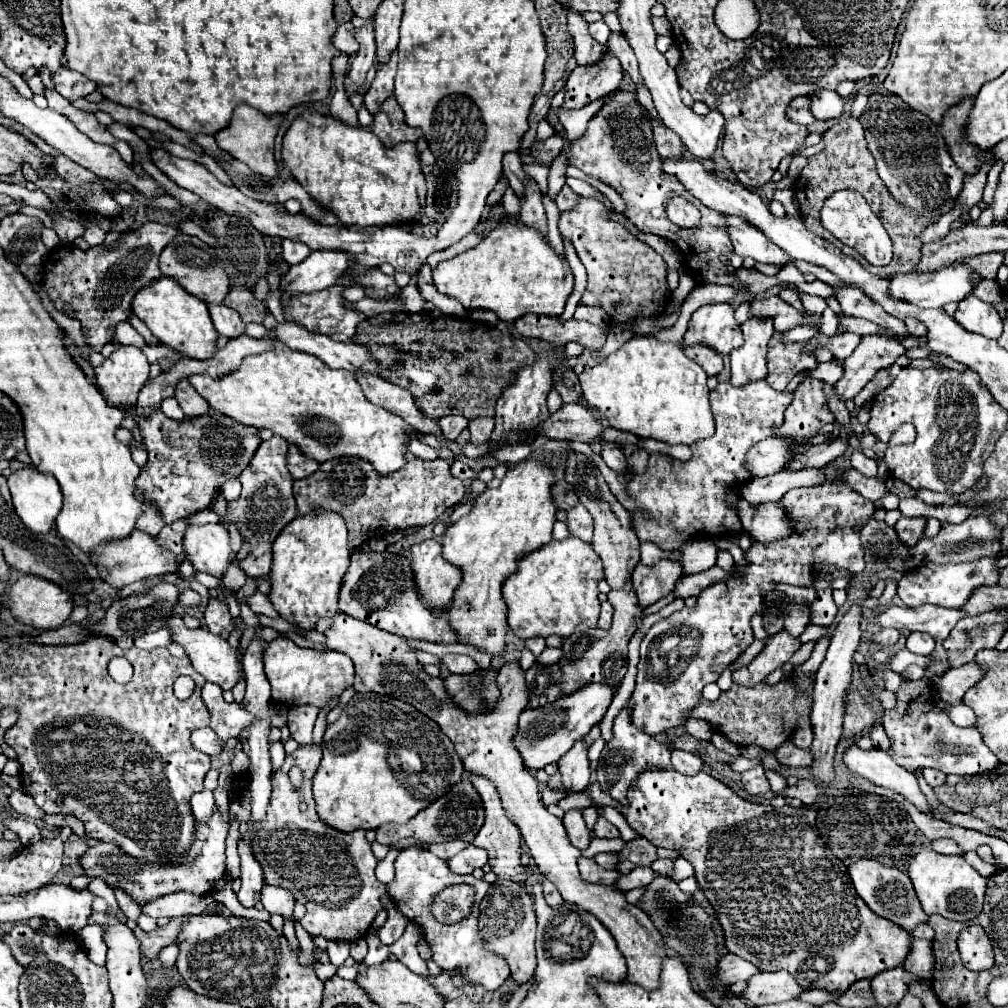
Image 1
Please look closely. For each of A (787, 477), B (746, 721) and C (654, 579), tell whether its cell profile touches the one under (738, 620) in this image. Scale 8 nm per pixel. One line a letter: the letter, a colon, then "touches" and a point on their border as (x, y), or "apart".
A: touches (806, 486)
B: touches (694, 706)
C: apart

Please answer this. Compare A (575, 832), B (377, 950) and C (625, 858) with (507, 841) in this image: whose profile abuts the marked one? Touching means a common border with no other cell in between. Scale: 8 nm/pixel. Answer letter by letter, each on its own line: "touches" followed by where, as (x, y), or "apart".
A: apart
B: apart
C: apart

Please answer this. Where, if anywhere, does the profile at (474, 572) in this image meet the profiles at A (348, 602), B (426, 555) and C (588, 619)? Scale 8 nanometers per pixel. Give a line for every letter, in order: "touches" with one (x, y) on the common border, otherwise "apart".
A: touches (450, 626)
B: touches (455, 566)
C: touches (513, 574)

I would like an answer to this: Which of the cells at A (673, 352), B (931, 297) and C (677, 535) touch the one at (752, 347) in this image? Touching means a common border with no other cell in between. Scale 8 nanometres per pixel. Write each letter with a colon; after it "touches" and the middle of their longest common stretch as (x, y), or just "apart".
A: apart
B: apart
C: touches (746, 384)

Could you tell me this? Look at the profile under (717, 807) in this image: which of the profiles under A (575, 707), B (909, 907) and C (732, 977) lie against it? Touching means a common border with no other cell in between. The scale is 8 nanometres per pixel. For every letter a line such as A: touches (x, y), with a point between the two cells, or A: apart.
A: apart
B: touches (869, 906)
C: touches (745, 960)

